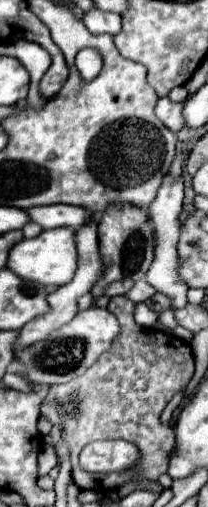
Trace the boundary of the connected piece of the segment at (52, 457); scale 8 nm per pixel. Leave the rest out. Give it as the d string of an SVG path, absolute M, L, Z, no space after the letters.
M45 445L45 448L38 455L38 476L48 475L53 467L57 464L55 450L50 445Z

